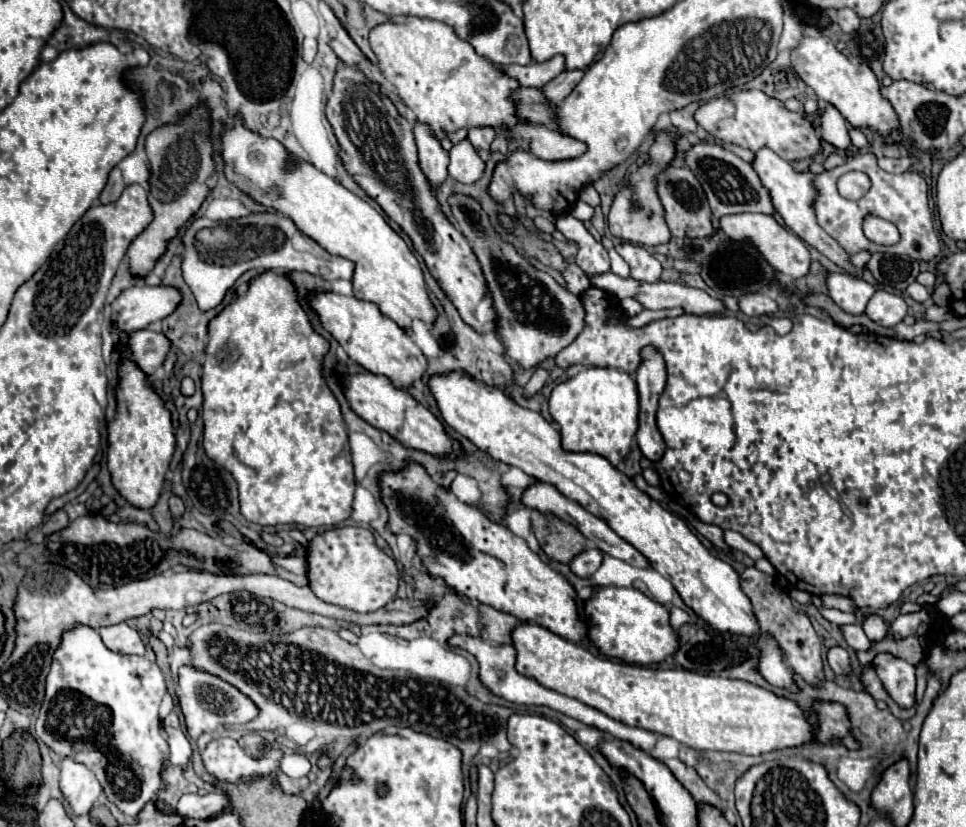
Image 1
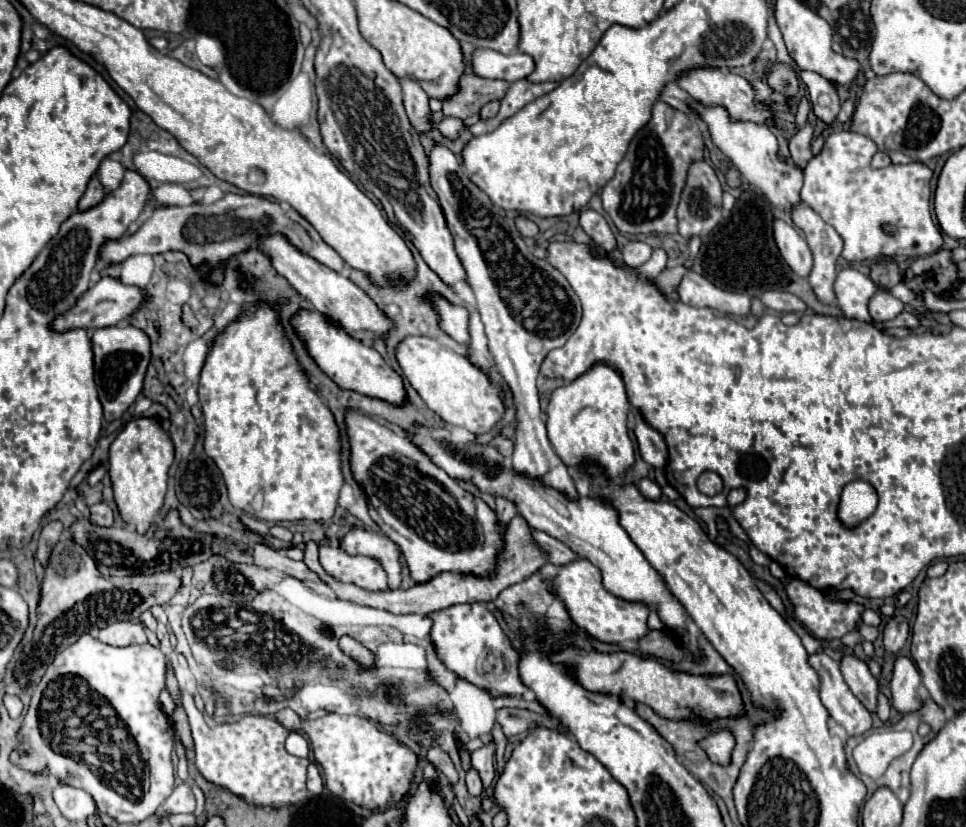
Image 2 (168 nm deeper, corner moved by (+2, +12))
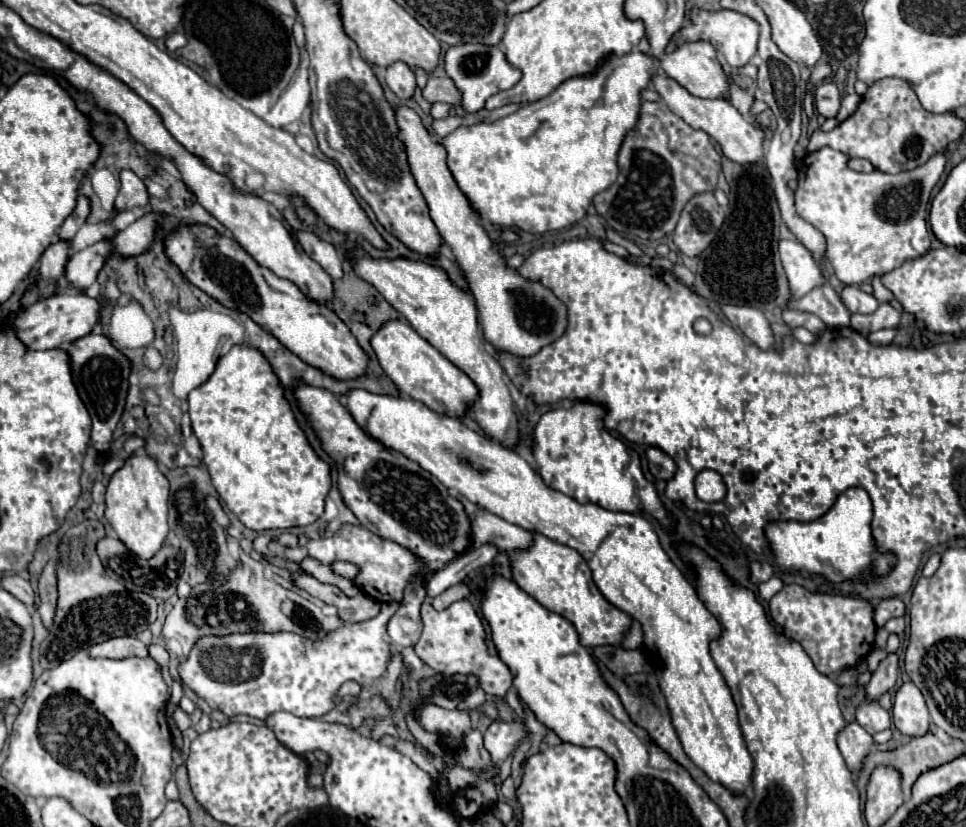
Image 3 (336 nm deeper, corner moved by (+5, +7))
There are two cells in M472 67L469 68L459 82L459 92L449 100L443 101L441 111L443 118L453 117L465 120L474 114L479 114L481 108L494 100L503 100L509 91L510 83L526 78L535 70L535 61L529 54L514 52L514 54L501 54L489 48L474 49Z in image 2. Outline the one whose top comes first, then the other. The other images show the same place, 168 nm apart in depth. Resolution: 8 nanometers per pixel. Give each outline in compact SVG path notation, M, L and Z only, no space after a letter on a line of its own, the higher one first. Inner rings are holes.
M489 48L474 49L472 67L477 76L513 83L526 78L535 70L535 61L529 54L514 52L501 54Z
M469 68L460 79L459 92L442 102L442 117L453 117L463 121L479 114L485 104L503 100L509 87L510 83L505 80L483 78Z

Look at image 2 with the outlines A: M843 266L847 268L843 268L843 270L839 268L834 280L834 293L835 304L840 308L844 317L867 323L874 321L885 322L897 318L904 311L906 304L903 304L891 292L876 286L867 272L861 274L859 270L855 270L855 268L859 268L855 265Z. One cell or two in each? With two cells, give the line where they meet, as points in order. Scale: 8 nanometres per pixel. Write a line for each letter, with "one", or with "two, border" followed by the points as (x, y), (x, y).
A: two, border (877, 286), (867, 302), (867, 311), (873, 321)

